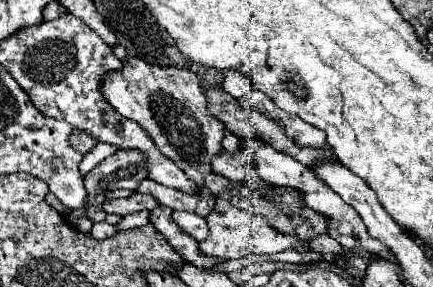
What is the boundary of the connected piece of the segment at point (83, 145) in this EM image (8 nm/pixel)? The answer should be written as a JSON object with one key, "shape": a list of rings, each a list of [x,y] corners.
{"shape":[[[82,130],[72,132],[72,146],[76,146],[76,150],[80,150],[80,154],[86,154],[94,144],[96,144],[96,140],[88,138],[88,134],[84,134]]]}

